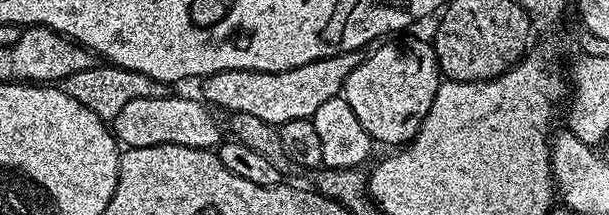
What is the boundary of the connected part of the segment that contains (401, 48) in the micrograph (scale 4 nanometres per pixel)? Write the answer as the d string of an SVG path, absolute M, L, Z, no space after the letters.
M409 36L385 40L373 48L378 50L370 49L347 76L343 91L347 104L351 104L359 124L367 128L374 143L393 146L389 148L401 148L413 141L443 81L432 41L405 37Z

